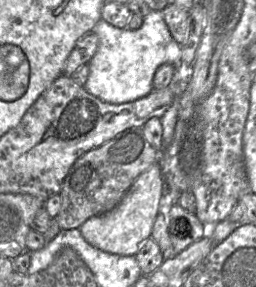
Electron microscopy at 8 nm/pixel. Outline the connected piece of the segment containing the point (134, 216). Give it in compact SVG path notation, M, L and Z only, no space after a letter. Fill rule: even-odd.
M154 163L136 178L115 208L89 218L79 227L82 237L89 244L104 252L135 256L140 245L151 236L154 221L159 213L163 189L164 179L161 168L158 163Z

